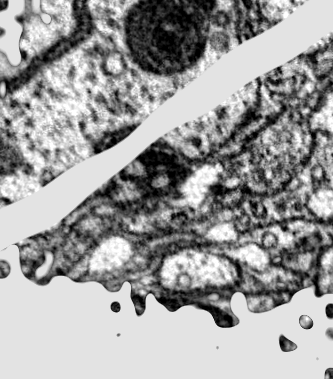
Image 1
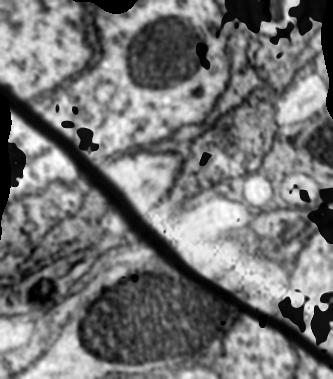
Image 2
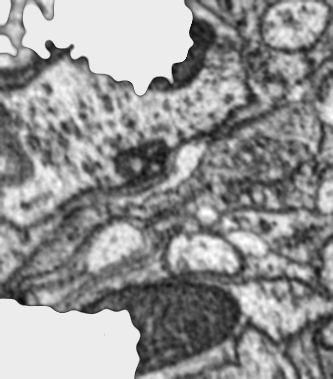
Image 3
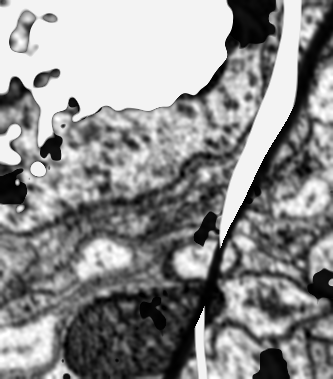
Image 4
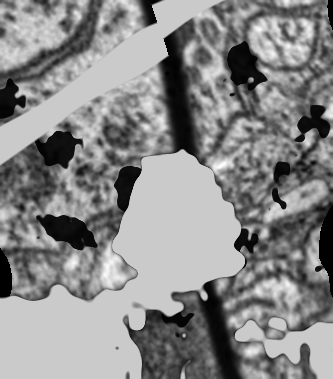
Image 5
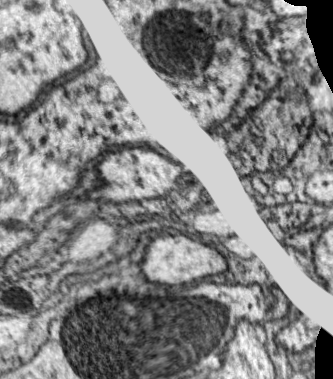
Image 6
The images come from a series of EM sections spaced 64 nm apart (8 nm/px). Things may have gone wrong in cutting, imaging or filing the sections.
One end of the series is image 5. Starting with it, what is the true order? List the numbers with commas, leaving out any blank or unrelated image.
5, 4, 3, 1, 6, 2

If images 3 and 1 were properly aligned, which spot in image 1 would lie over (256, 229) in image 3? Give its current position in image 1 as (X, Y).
(260, 245)

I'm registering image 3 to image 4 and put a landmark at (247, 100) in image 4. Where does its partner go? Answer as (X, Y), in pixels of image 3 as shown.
(230, 92)

